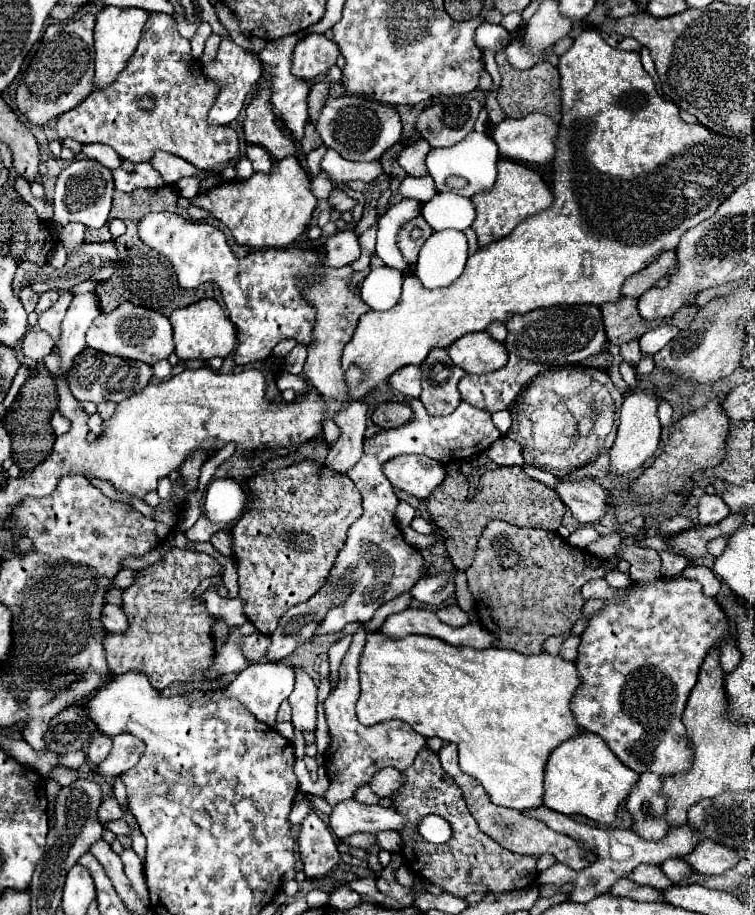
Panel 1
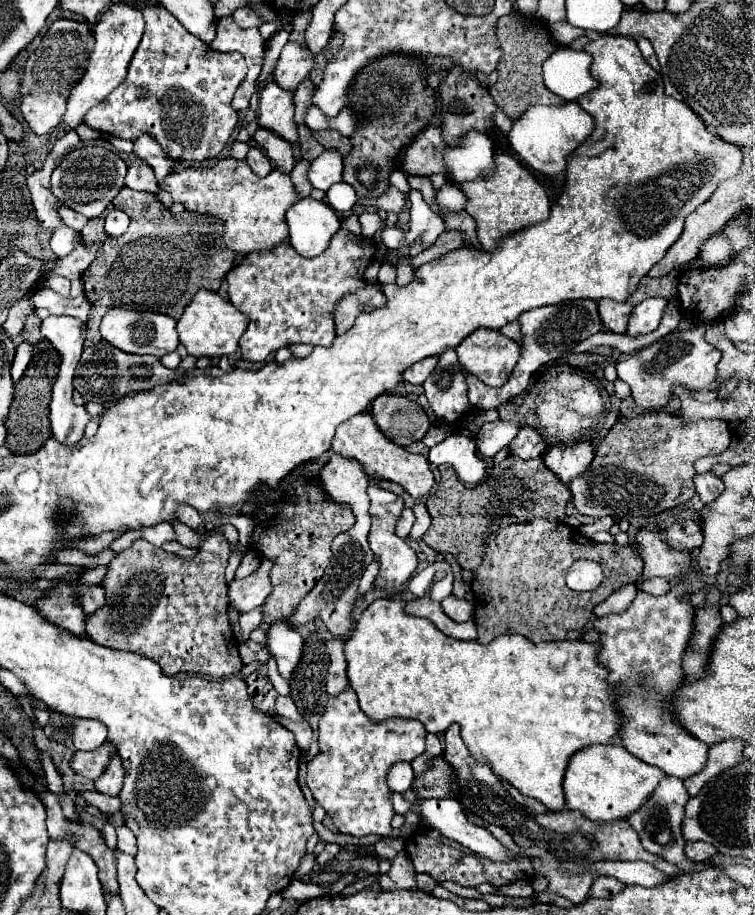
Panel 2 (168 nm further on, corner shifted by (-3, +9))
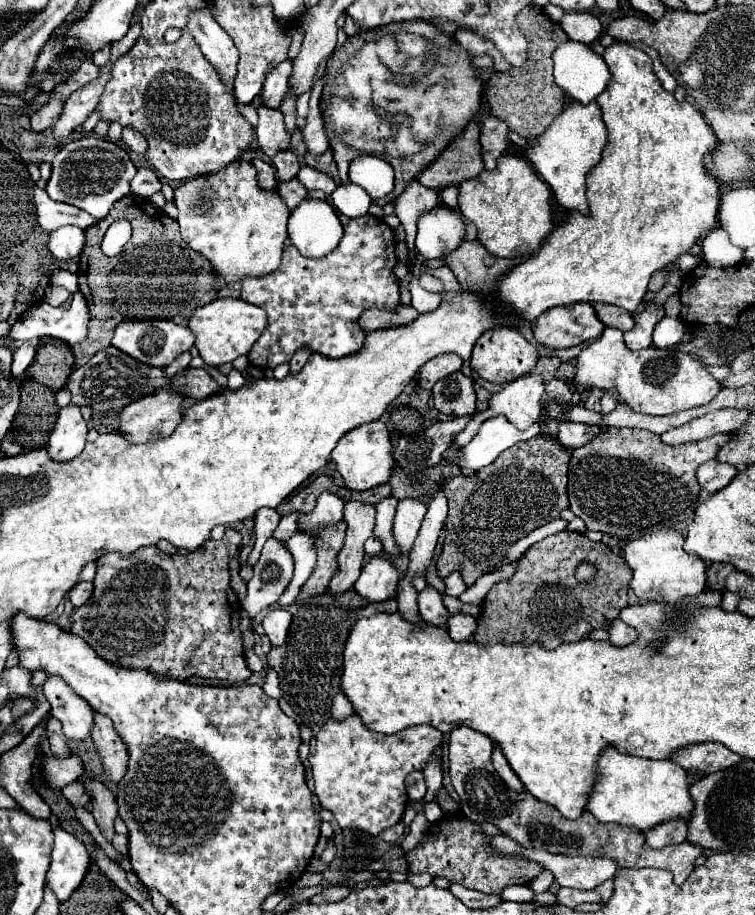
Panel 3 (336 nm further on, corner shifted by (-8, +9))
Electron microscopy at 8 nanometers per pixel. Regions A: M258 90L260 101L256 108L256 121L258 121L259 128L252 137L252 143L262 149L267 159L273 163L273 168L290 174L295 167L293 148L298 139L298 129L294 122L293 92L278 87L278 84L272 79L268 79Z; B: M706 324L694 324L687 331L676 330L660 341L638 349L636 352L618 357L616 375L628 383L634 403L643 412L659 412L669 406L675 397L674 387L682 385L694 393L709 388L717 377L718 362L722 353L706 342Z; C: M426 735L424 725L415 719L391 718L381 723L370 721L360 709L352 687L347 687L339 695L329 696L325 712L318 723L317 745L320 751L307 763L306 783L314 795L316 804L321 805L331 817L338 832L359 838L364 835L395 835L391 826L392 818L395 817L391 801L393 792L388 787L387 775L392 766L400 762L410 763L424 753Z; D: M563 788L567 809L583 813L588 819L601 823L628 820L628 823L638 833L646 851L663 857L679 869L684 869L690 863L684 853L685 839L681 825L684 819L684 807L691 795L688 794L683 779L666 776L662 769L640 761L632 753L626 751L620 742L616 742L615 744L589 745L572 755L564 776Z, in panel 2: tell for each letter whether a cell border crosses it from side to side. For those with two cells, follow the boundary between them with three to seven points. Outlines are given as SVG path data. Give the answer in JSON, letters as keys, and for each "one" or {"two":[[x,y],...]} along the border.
{"A":{"two":[[259,128],[270,130],[294,145]]},"B":"one","C":"one","D":{"two":[[667,776],[658,783],[648,801],[627,819]]}}

